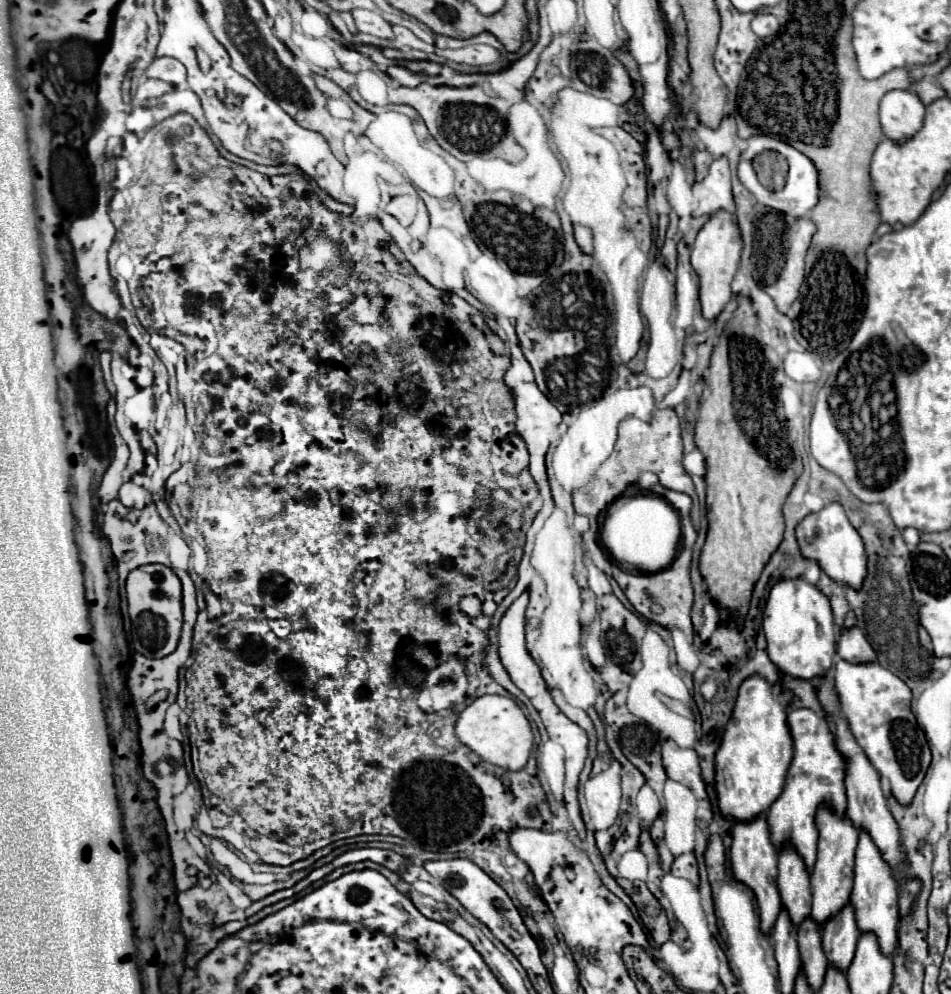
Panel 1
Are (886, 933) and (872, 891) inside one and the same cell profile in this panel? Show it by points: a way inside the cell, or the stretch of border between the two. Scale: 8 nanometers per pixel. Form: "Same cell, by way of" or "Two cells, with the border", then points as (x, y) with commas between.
Same cell, by way of (880, 911)

